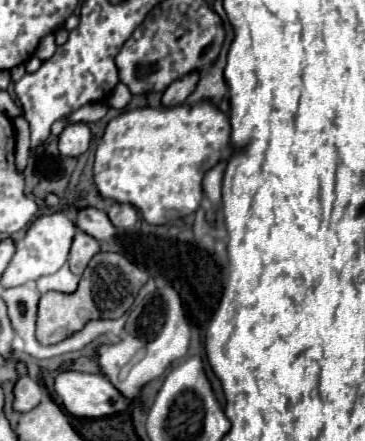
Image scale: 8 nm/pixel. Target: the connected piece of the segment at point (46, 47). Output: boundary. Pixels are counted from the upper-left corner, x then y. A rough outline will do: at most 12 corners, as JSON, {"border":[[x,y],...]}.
{"border":[[56,32],[47,35],[37,47],[42,61],[51,58],[57,49]]}

